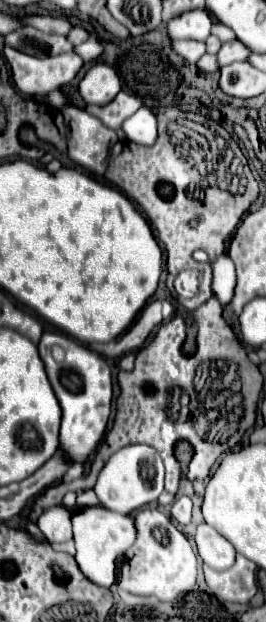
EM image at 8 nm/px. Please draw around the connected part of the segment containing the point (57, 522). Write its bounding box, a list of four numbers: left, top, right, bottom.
[37,506,71,544]

